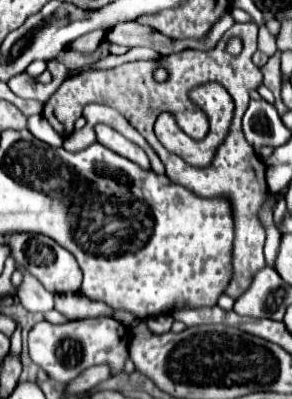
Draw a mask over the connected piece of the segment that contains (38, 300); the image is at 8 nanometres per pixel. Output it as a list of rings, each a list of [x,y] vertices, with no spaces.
[[[16,265],[16,269],[24,275],[22,283],[16,287],[16,297],[20,299],[20,303],[28,309],[28,311],[50,311],[54,309],[54,295],[50,291],[44,289],[44,285],[34,279],[34,275],[30,275],[28,271],[22,271],[20,265]]]

